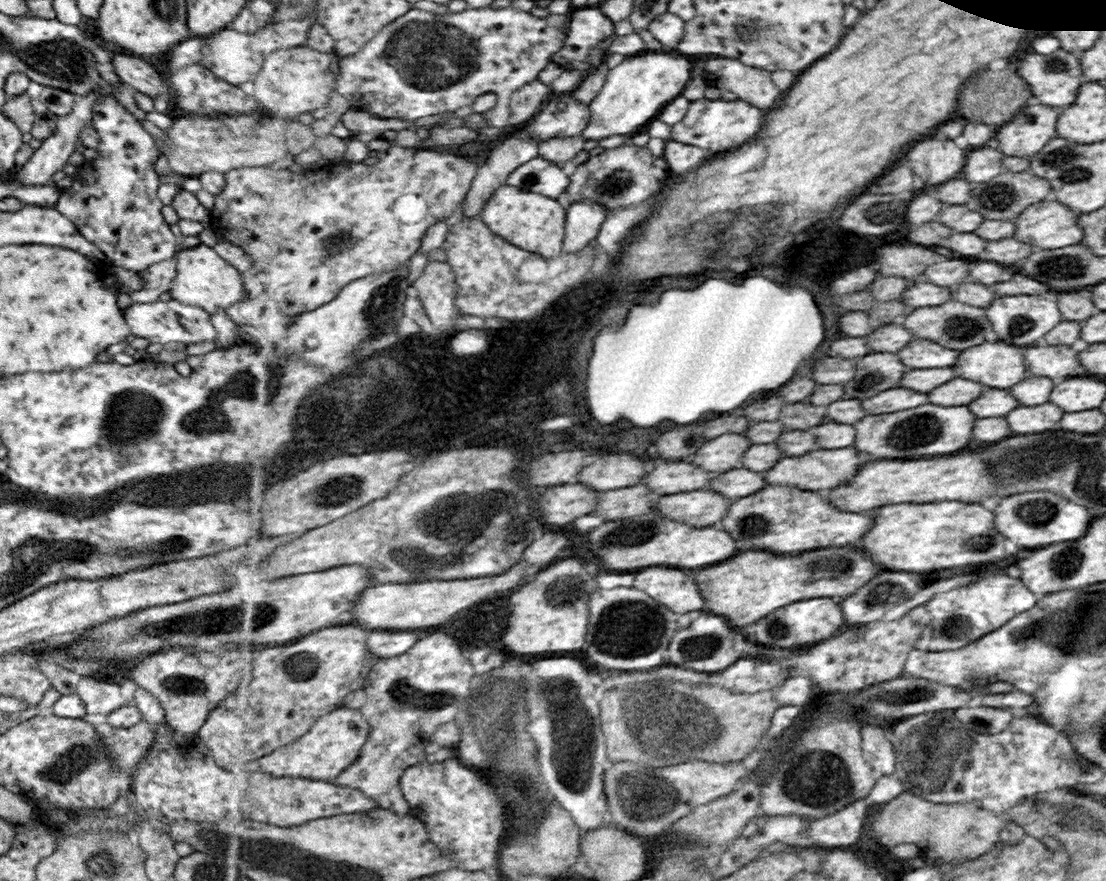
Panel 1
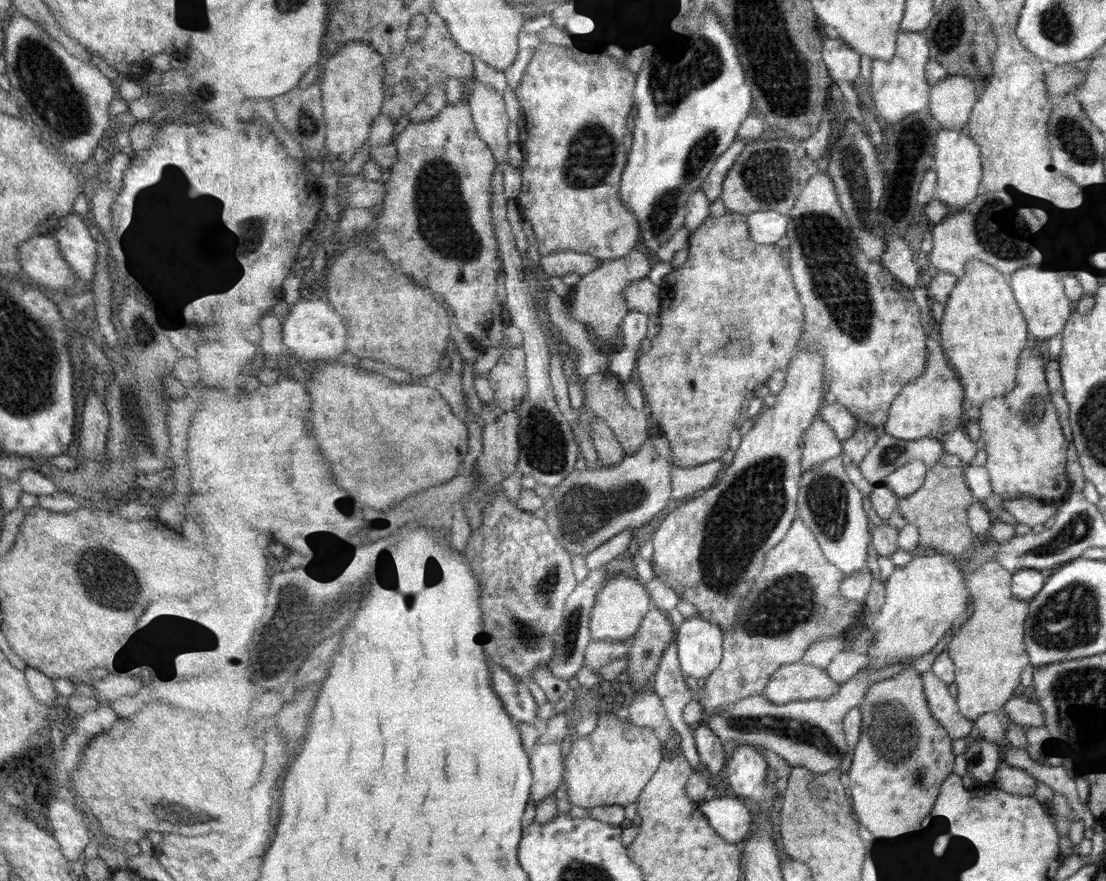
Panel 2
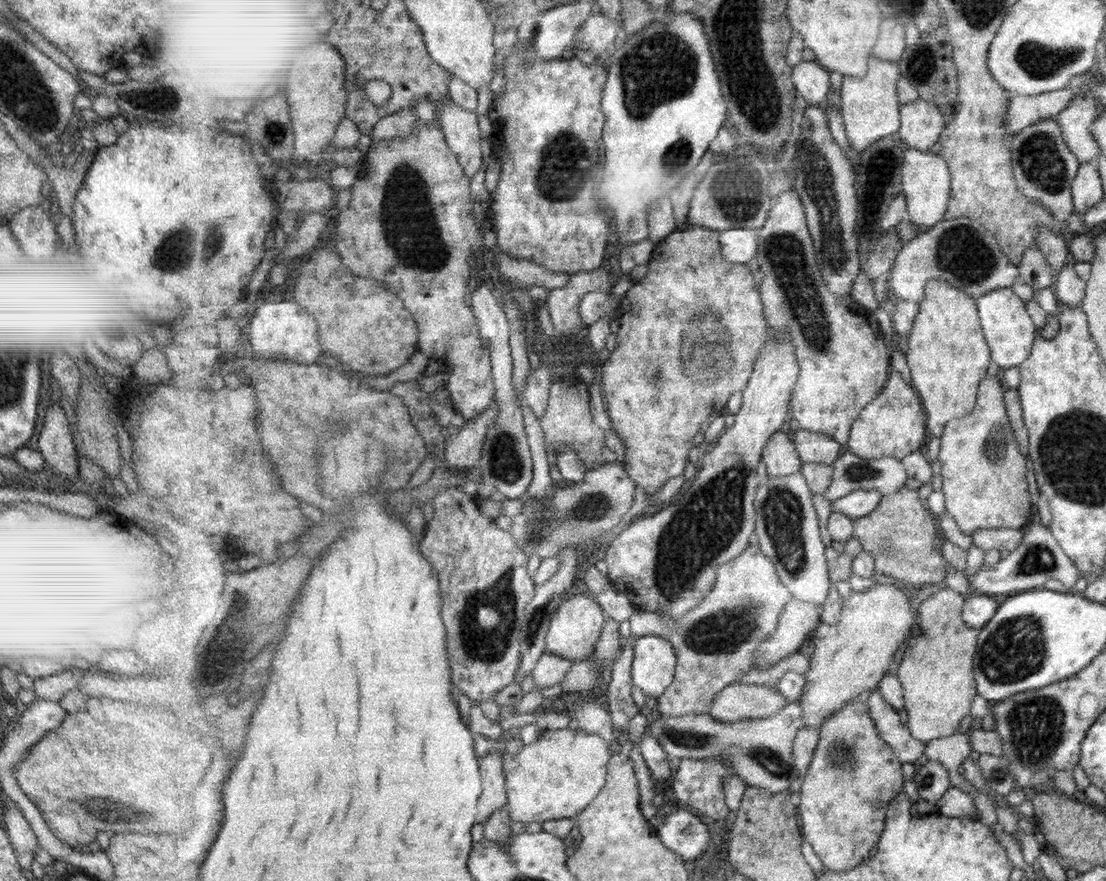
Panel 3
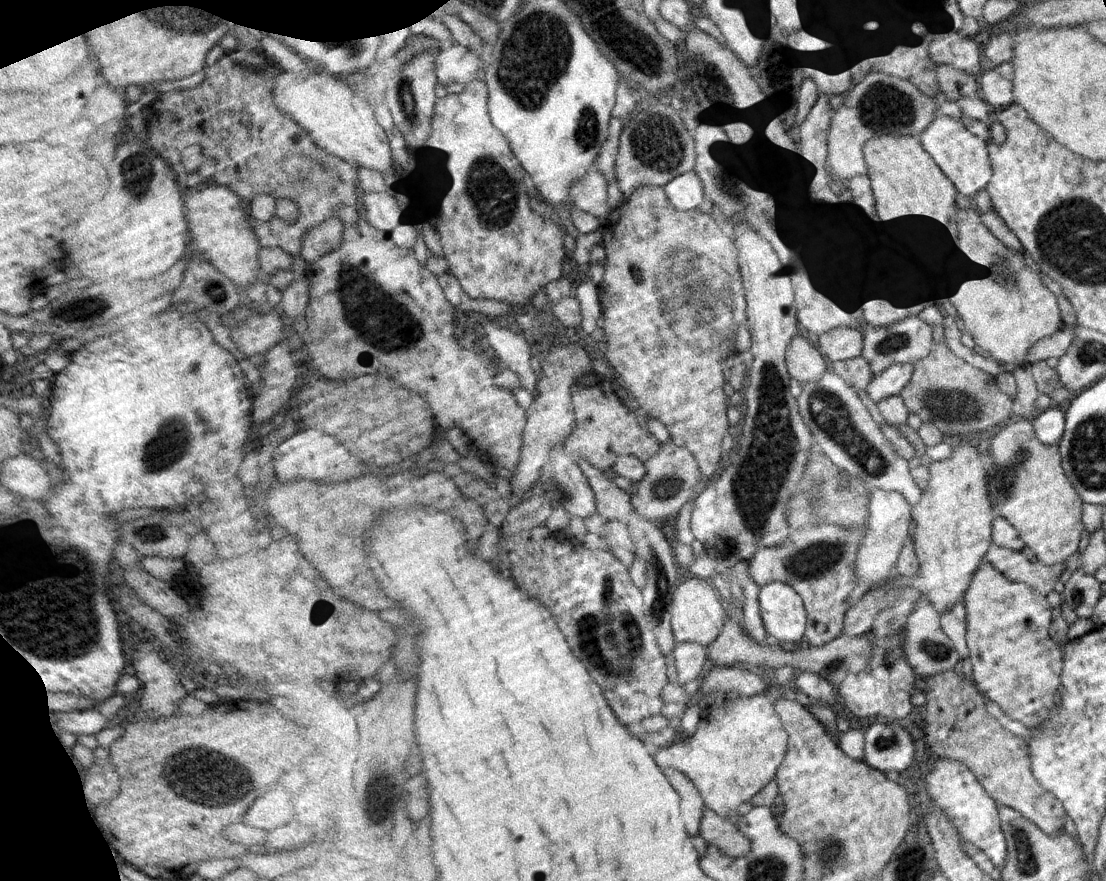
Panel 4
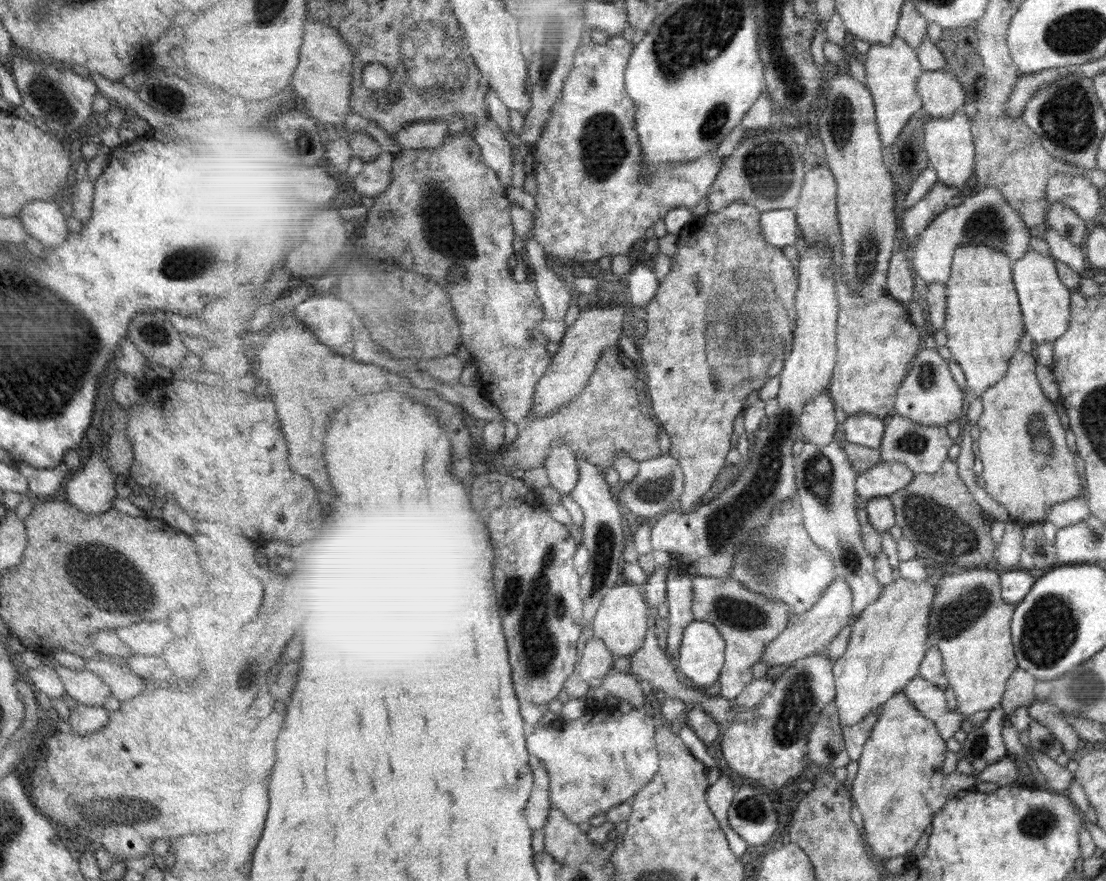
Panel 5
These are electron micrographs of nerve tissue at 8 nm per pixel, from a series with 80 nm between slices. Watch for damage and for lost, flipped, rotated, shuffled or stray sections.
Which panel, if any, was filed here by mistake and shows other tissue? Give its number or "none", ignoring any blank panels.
1

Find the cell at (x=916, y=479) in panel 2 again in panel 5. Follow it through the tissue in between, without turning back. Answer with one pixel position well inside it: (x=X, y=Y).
(x=885, y=480)

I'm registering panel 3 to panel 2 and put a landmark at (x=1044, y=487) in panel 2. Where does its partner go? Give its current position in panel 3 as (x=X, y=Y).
(x=1002, y=515)

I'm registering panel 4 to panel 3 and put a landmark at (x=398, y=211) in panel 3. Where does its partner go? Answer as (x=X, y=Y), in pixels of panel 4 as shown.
(x=358, y=306)

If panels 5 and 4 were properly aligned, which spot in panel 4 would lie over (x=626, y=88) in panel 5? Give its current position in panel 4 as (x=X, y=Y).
(x=493, y=122)

